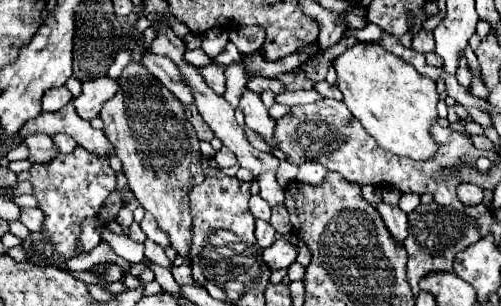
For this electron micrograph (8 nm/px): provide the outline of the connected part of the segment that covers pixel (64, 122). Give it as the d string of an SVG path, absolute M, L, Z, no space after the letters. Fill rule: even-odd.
M73 97L71 102L65 108L61 108L59 112L41 112L35 120L31 120L29 124L25 124L19 130L19 136L29 136L35 132L53 136L53 134L63 132L63 134L75 138L89 152L101 154L101 156L111 156L113 154L111 142L105 138L105 134L101 130L95 130L87 120L83 120L75 112L74 99Z

